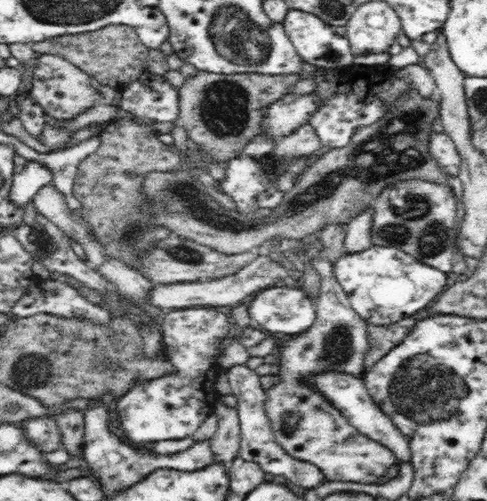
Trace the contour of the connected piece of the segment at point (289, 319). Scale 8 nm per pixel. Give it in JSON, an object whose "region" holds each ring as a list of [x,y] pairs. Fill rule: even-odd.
{"region":[[[269,286],[258,291],[248,301],[248,312],[253,323],[263,327],[263,330],[277,335],[294,336],[305,332],[316,318],[314,300],[300,287]]]}

